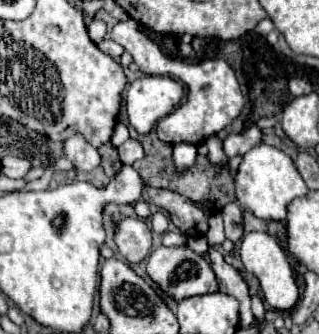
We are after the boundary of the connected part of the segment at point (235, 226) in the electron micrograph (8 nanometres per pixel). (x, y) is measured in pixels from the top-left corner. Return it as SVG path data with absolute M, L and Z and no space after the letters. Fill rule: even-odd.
M235 202L228 203L222 211L222 219L224 219L224 231L226 231L226 237L230 241L238 241L242 239L244 235L244 227L242 227L242 209L236 205Z

